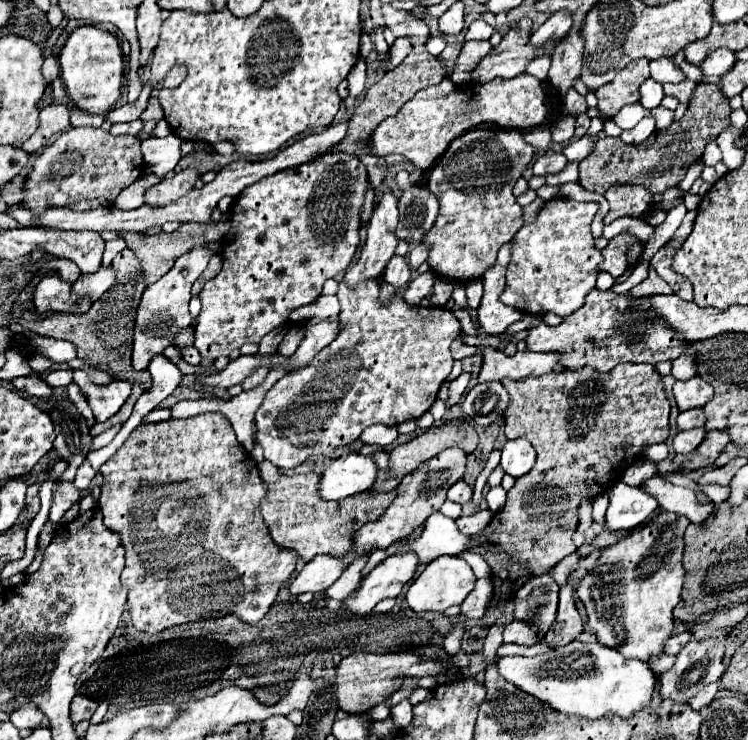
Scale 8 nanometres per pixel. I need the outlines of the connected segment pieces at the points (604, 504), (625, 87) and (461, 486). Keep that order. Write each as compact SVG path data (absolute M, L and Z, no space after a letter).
M602 493L596 496L592 501L592 518L594 521L600 521L600 523L604 523L604 513L609 505L609 497L607 493Z
M645 58L632 61L622 73L618 73L610 83L602 85L596 91L596 109L600 111L600 115L614 117L624 105L638 103L638 87L644 79L650 77L649 62Z
M460 479L460 481L456 481L456 483L448 489L448 499L464 505L464 503L468 503L468 501L472 499L472 487L470 487L466 481Z

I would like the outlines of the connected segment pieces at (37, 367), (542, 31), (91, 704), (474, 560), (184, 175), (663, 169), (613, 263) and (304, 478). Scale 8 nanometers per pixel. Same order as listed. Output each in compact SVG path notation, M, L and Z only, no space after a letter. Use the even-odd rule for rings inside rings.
M38 354L31 355L28 359L27 362L29 366L32 368L32 370L36 372L43 372L46 369L50 368L54 363L50 361L49 359L46 359L46 357Z
M558 11L554 15L550 15L548 21L544 21L532 35L530 35L530 45L548 45L552 41L560 41L568 31L570 31L570 25L572 25L572 17L568 11Z
M76 695L72 699L72 709L70 709L70 717L72 717L72 723L80 723L82 719L90 719L92 713L96 711L98 703L84 697L84 695Z
M466 551L458 555L460 558L463 558L472 568L476 578L486 578L490 576L490 566L486 560L476 553Z
M192 167L190 169L182 169L172 179L162 179L158 185L150 187L144 193L144 203L146 205L156 205L156 207L170 205L172 201L178 201L188 191L192 191L196 181L198 181L196 179L196 171Z
M714 85L696 87L684 117L674 121L666 131L654 131L646 143L626 145L620 137L606 137L598 141L592 155L580 163L580 185L586 191L596 193L604 193L616 183L638 183L648 187L652 193L674 187L684 179L690 163L704 153L706 143L716 139L722 129L730 125L730 113L732 109L728 99ZM656 137L660 137L660 141L656 141Z
M620 233L608 241L608 245L602 249L604 261L600 263L600 271L610 273L612 277L620 277L624 269L628 267L628 249L630 245L638 243L638 237L630 233Z
M262 461L258 469L268 489L260 509L270 529L270 535L274 543L278 543L280 547L294 549L304 561L310 561L318 553L344 555L350 549L352 533L360 529L364 523L376 521L396 497L396 491L390 491L390 493L360 493L342 501L324 501L316 495L316 485L320 481L318 473L288 477L282 475L280 469L268 461Z

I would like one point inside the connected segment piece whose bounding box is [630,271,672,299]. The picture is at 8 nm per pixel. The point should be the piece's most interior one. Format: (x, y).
(654, 284)

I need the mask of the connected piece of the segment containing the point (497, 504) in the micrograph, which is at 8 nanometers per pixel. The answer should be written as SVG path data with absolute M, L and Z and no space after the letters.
M492 487L486 495L486 503L492 513L498 513L504 507L504 501L506 501L506 491L502 487Z

